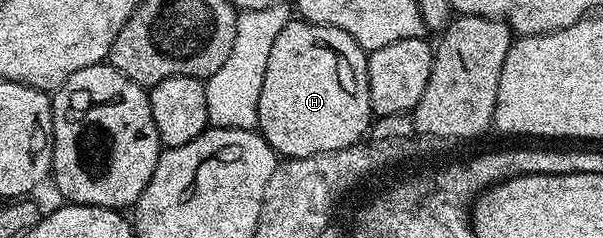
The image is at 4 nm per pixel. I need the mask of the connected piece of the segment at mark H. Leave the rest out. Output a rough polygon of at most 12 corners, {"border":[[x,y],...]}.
{"border":[[300,18],[271,45],[257,128],[291,160],[362,143],[365,49]]}

